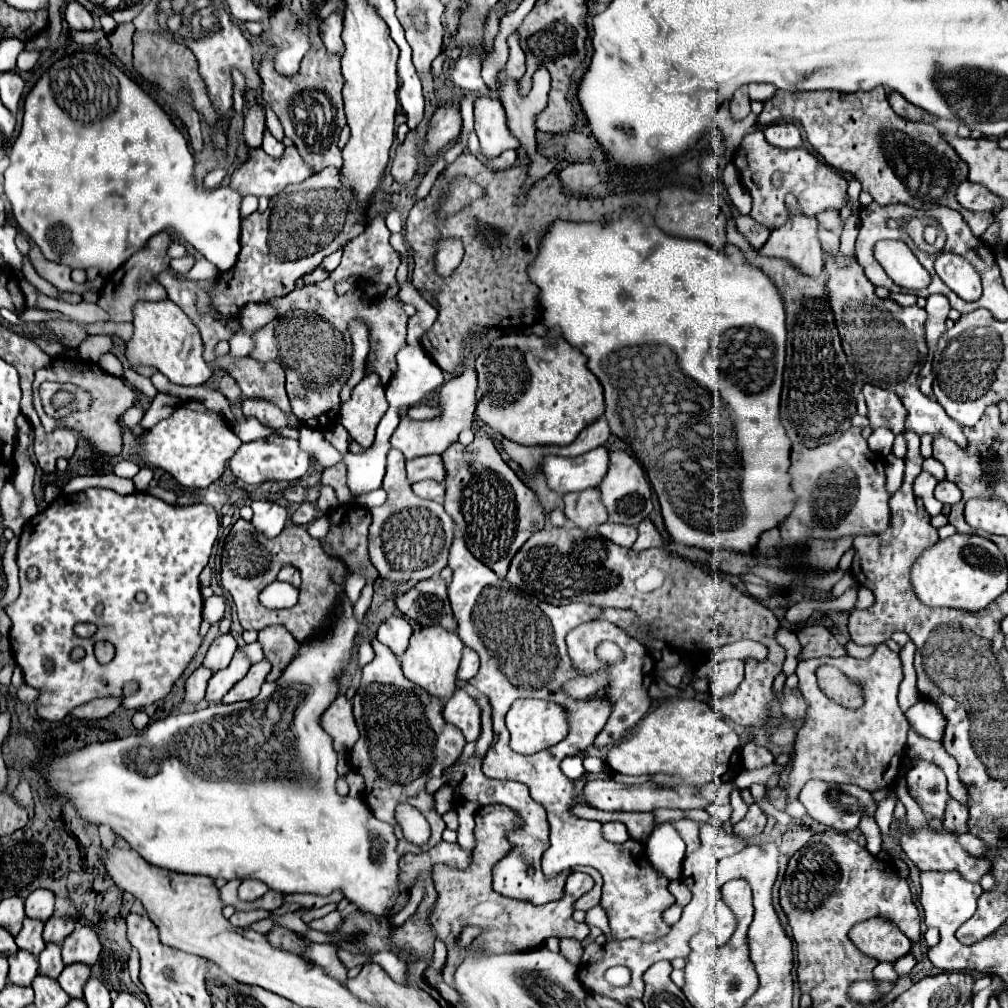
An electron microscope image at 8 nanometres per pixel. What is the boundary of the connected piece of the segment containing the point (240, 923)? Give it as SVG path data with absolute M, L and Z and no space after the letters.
M236 911L232 917L230 917L230 923L238 929L248 929L252 923L264 919L264 917L270 917L270 911L248 911L248 913L242 913L242 911Z

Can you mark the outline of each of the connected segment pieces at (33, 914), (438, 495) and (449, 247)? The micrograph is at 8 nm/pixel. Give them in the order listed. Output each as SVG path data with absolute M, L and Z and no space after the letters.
M36 889L26 899L26 915L30 919L48 921L54 913L54 893L48 889Z
M418 481L412 485L414 493L422 499L434 499L434 501L442 501L444 499L444 485L438 483L438 481Z
M446 239L438 245L436 253L436 271L440 275L450 275L462 259L462 243L458 239Z

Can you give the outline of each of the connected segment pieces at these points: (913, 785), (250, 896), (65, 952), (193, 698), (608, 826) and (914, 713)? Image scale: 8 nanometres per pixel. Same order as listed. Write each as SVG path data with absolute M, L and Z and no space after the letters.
M916 759L914 767L906 773L906 781L908 791L916 799L920 809L934 819L942 819L946 803L950 799L942 767L926 759Z
M242 881L240 889L238 889L238 897L240 901L254 901L258 897L262 897L268 891L268 887L262 881Z
M76 927L62 943L62 957L66 965L70 963L86 963L94 965L100 957L102 945L92 927Z
M200 665L200 667L188 677L188 681L186 681L186 697L184 697L184 701L186 701L186 703L192 703L192 705L196 705L198 701L202 701L204 695L206 695L206 687L208 687L210 677L212 677L212 671L210 671L208 667Z
M614 821L614 823L604 823L604 825L602 825L602 829L604 829L604 831L602 831L602 835L604 835L604 839L606 839L606 841L622 843L622 841L628 841L628 839L630 839L624 823L618 823L618 821Z
M930 699L918 701L914 707L910 707L906 711L906 717L920 735L934 739L934 741L942 739L942 733L946 729L946 717L934 701L930 701Z

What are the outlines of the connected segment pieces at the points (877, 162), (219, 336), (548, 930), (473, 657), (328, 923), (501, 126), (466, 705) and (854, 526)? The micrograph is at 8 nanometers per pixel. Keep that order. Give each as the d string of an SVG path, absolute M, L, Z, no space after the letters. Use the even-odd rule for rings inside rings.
M874 87L872 91L856 93L830 93L830 91L810 91L810 93L780 93L764 101L764 109L758 115L756 125L770 125L782 117L796 119L804 131L808 143L824 157L824 161L844 173L850 173L862 183L878 205L906 203L914 209L930 209L934 205L946 205L962 213L964 221L970 225L972 233L980 237L992 223L992 213L970 213L962 209L954 199L956 183L966 179L966 165L960 157L954 157L954 149L942 141L940 131L930 123L912 123L896 115L888 103L884 87ZM830 99L840 99L840 107L822 111L822 103Z
M326 167L304 183L290 185L272 197L268 211L256 211L242 219L240 255L232 269L218 273L212 281L182 281L162 271L156 275L156 281L168 291L168 299L172 299L200 329L204 359L206 363L212 363L216 359L216 343L234 335L228 321L236 319L246 303L264 303L264 299L284 297L294 289L296 279L316 269L326 255L342 249L364 229L366 221L358 221L354 197L350 197L346 189L338 189L338 169ZM198 291L204 291L210 299L206 313L196 307ZM214 313L220 313L222 319L216 321L216 317L212 317Z
M488 805L476 811L476 849L472 853L472 861L466 869L454 869L450 865L438 863L432 869L432 879L438 891L438 901L432 911L432 927L436 931L436 937L442 939L448 947L448 961L444 969L444 981L452 985L454 969L458 967L458 961L466 955L464 949L456 945L456 937L460 935L462 927L466 925L480 925L484 929L482 935L474 939L474 945L488 949L490 953L516 953L516 951L528 951L538 945L542 945L548 937L574 937L578 941L586 939L590 929L586 923L576 923L572 919L574 913L574 901L592 889L594 881L586 873L572 873L569 875L565 886L564 895L556 901L550 901L546 905L532 905L518 899L508 899L504 895L498 895L492 889L492 867L496 861L500 861L508 851L510 843L506 841L506 833L512 829L518 829L522 825L520 817L514 815L512 809L506 809L506 805Z
M464 647L464 657L462 657L462 663L460 663L460 669L458 669L458 679L470 681L478 673L478 667L480 667L478 655L472 649Z
M332 911L332 913L328 913L328 915L322 917L322 919L314 919L314 921L310 921L308 925L310 925L312 929L316 929L316 931L330 933L330 931L334 931L340 923L342 923L342 915L340 915L338 911Z
M488 97L476 99L474 115L476 115L474 131L480 139L480 147L486 157L498 157L506 149L520 147L518 139L508 129L506 113L498 99L488 99Z
M456 689L444 705L444 719L456 725L466 741L476 741L480 735L480 707L464 689Z
M858 427L844 431L838 441L814 449L794 445L790 461L792 491L798 499L792 513L780 523L782 541L880 535L888 529L890 493L886 489L884 457L868 449Z

